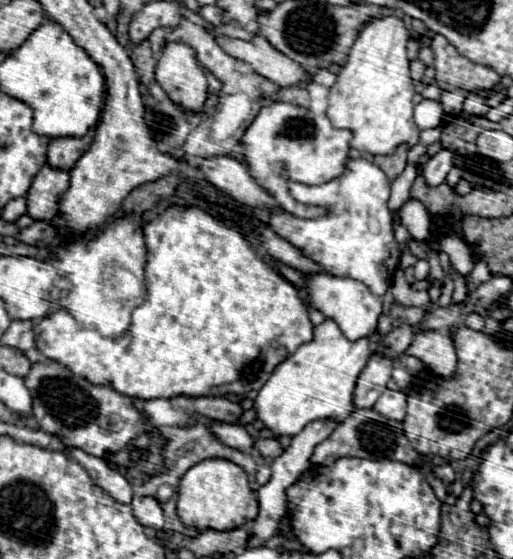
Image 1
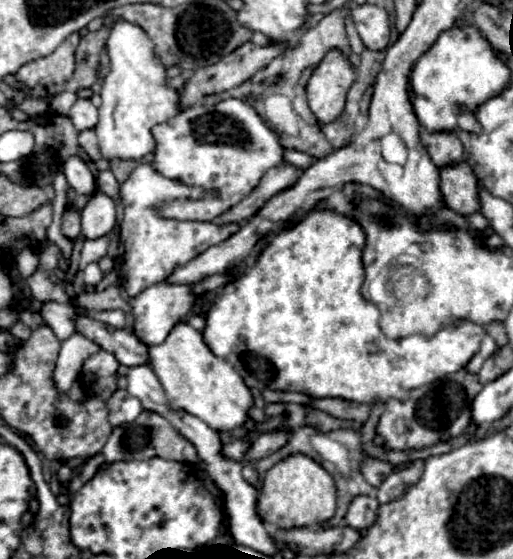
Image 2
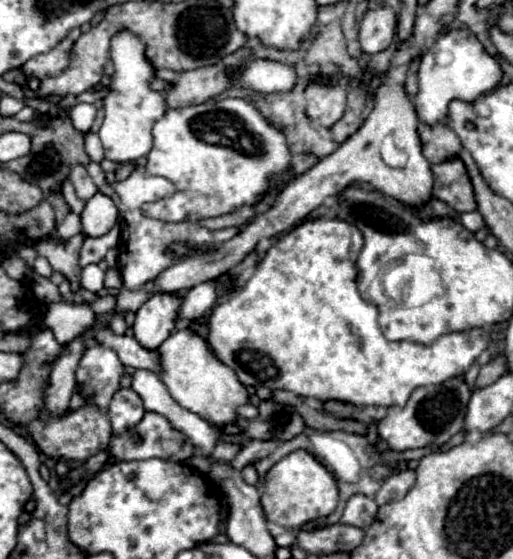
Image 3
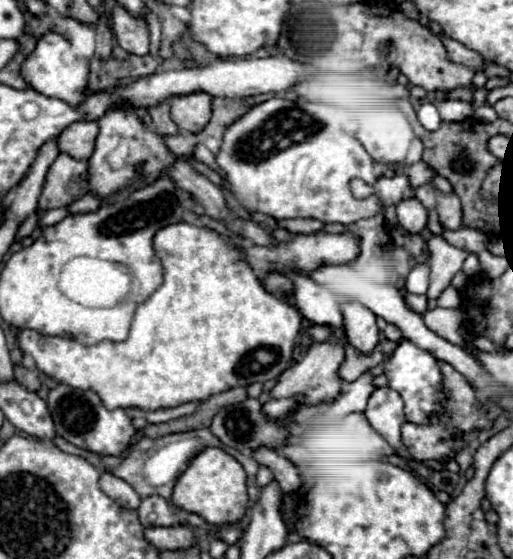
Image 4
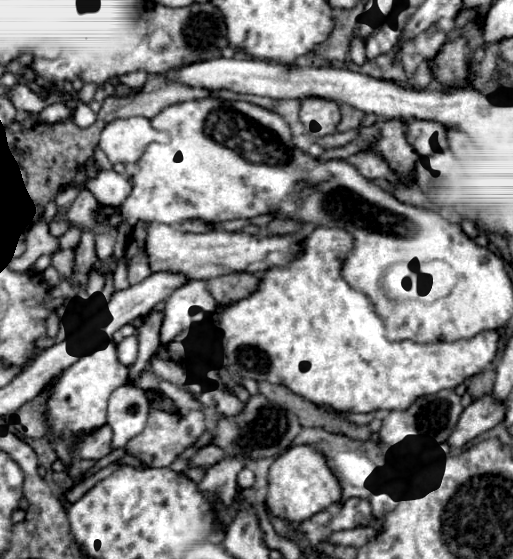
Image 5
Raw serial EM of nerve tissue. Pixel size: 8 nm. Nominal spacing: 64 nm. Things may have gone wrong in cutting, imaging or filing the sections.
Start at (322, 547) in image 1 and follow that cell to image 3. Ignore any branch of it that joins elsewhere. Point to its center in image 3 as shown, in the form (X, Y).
(146, 512)

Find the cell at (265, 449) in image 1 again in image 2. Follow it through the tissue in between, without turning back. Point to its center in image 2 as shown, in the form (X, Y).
(234, 451)

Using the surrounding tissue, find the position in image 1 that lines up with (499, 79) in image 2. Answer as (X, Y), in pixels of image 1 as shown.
(13, 79)

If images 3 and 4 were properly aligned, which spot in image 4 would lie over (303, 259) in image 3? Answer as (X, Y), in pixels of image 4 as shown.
(209, 259)

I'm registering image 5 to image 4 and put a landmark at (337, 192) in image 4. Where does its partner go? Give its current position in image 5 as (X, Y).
(175, 192)

